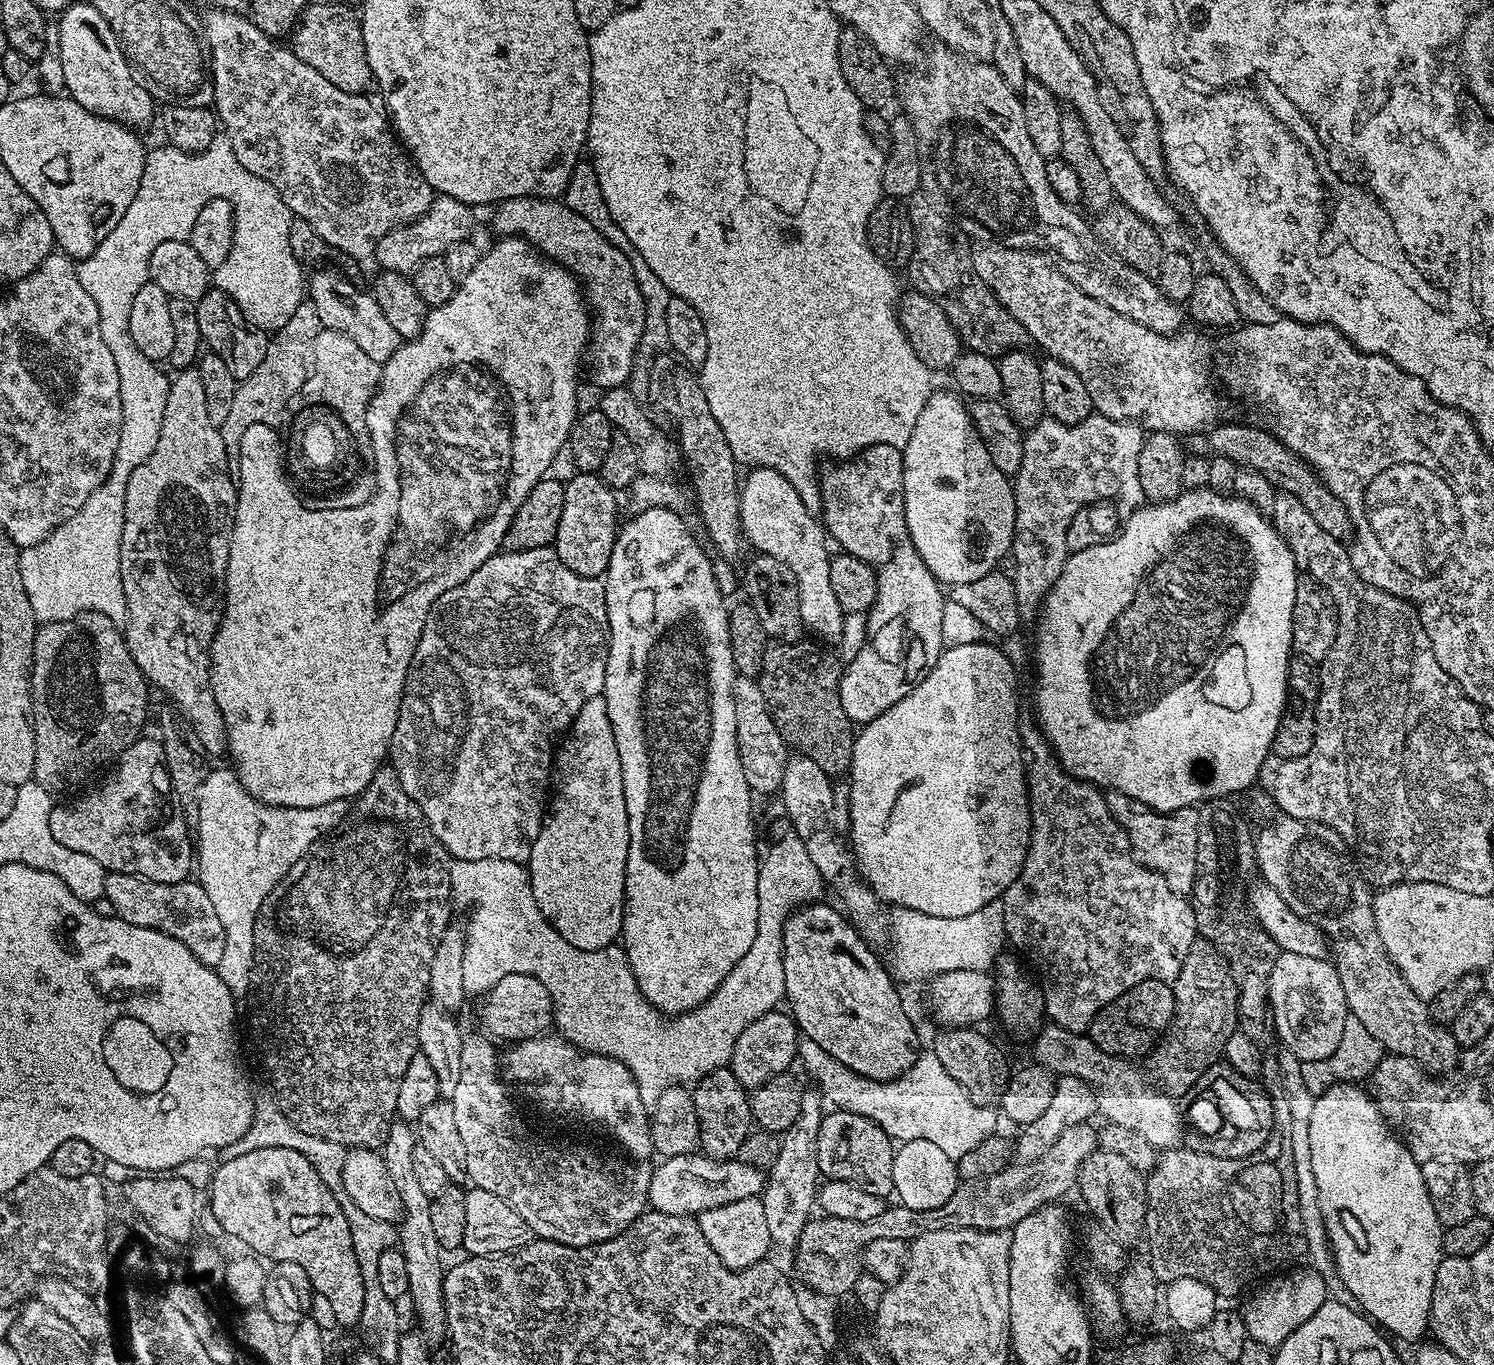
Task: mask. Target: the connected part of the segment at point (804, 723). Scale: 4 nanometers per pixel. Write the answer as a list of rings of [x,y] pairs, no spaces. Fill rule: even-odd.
[[[804,643],[768,644],[766,654],[762,654],[762,670],[758,677],[760,689],[762,694],[766,694],[774,726],[778,726],[778,734],[782,734],[789,749],[806,758],[814,758],[814,762],[818,762],[829,776],[840,778],[852,764],[854,739],[854,725],[846,710],[842,710],[842,664],[833,653],[832,657],[820,648]]]

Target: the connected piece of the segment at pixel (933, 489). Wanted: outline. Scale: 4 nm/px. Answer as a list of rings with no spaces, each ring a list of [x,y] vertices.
[[[933,391],[931,398],[926,402],[926,406],[922,406],[922,414],[918,417],[914,430],[910,430],[910,442],[906,442],[906,446],[902,449],[904,454],[904,509],[906,510],[906,526],[910,530],[910,538],[914,542],[914,550],[918,550],[918,554],[922,554],[922,562],[926,562],[930,574],[934,574],[934,578],[944,586],[975,582],[978,578],[982,578],[983,575],[997,571],[999,564],[996,563],[1003,556],[1005,559],[1011,553],[1012,539],[1014,538],[1014,522],[1016,521],[1016,490],[1013,481],[1006,474],[1002,474],[1002,470],[998,470],[998,466],[994,466],[994,458],[990,458],[990,454],[978,434],[976,423],[972,421],[969,405],[955,391],[952,392]]]

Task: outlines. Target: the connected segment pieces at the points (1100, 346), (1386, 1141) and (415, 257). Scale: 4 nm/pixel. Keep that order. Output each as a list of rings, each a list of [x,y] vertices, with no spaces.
[[[980,246],[972,253],[972,265],[978,278],[999,298],[1001,306],[1022,322],[1029,337],[1037,340],[1051,359],[1066,362],[1082,378],[1086,390],[1090,390],[1092,407],[1099,415],[1111,420],[1131,420],[1149,433],[1175,433],[1176,428],[1185,428],[1185,433],[1191,434],[1217,423],[1220,404],[1208,377],[1212,348],[1206,337],[1155,332],[1134,318],[1126,318],[1126,314],[1118,314],[1118,310],[1090,298],[1090,294],[1063,276],[1055,263],[1048,264],[1047,255],[1039,254],[1044,255],[1028,248]]]
[[[1356,1082],[1346,1084],[1330,1084],[1323,1089],[1324,1092],[1315,1097],[1313,1109],[1310,1115],[1309,1138],[1310,1152],[1313,1154],[1313,1172],[1317,1179],[1318,1194],[1320,1195],[1321,1210],[1324,1212],[1324,1225],[1328,1231],[1328,1241],[1331,1244],[1333,1258],[1336,1260],[1337,1274],[1351,1299],[1358,1305],[1369,1320],[1375,1322],[1385,1333],[1391,1334],[1397,1341],[1419,1341],[1423,1332],[1429,1331],[1428,1319],[1432,1309],[1434,1298],[1434,1278],[1438,1274],[1440,1261],[1444,1259],[1445,1252],[1442,1249],[1445,1229],[1438,1222],[1438,1214],[1434,1214],[1434,1202],[1430,1202],[1430,1194],[1426,1190],[1426,1182],[1422,1178],[1422,1170],[1419,1162],[1410,1154],[1410,1150],[1400,1140],[1399,1135],[1390,1127],[1384,1115],[1376,1105],[1375,1099],[1367,1091],[1360,1089]]]
[[[437,195],[432,201],[432,208],[426,210],[414,222],[398,226],[390,230],[378,242],[374,253],[374,260],[377,260],[379,266],[385,272],[403,272],[411,274],[426,258],[443,256],[458,242],[469,239],[473,234],[472,227],[476,224],[476,216],[473,205],[458,202],[458,198]]]

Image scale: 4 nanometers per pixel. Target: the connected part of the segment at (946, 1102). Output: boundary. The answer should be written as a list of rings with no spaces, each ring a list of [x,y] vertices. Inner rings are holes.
[[[807,1038],[797,1048],[797,1057],[801,1066],[803,1064],[805,1070],[818,1082],[819,1095],[827,1103],[829,1100],[833,1109],[870,1118],[875,1124],[882,1126],[884,1133],[891,1136],[893,1141],[926,1138],[926,1142],[934,1142],[934,1146],[946,1150],[946,1154],[957,1161],[997,1131],[997,1109],[975,1104],[967,1090],[958,1086],[958,1082],[954,1082],[950,1074],[946,1074],[946,1066],[938,1062],[938,1054],[931,1050],[921,1051],[913,1062],[912,1069],[902,1073],[897,1080],[866,1078],[842,1066],[838,1058]]]

